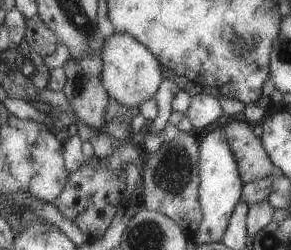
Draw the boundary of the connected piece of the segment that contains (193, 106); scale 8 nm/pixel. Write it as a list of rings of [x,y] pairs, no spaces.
[[[205,90],[191,98],[190,106],[186,108],[185,116],[188,116],[193,131],[196,133],[212,122],[218,121],[222,114],[218,94]]]

